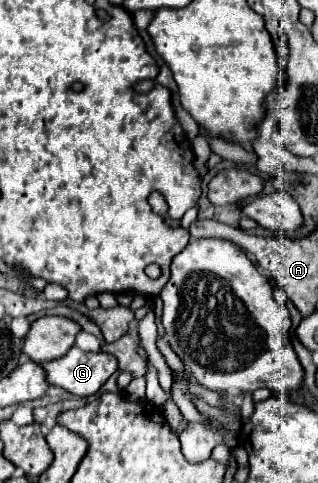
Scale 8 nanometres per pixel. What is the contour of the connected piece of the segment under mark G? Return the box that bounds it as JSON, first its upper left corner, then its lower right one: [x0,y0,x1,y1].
[44,347,118,397]

